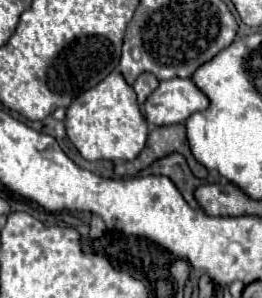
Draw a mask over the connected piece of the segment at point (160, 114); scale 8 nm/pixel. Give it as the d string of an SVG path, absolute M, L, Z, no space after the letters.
M171 78L159 82L157 90L145 100L145 120L155 126L179 124L193 112L205 110L209 104L207 96L189 78Z

